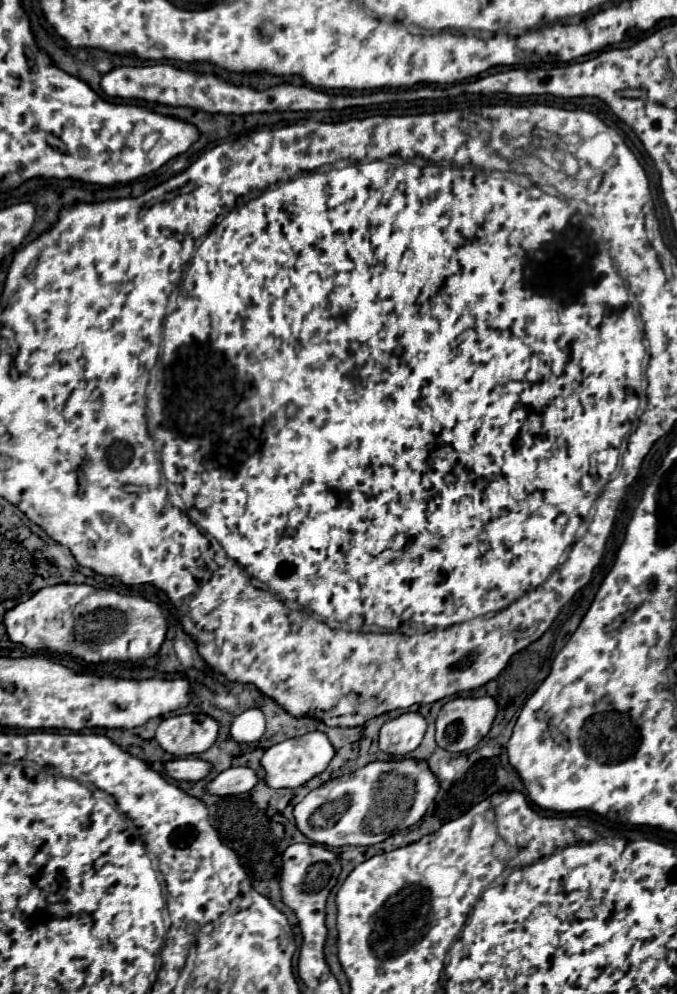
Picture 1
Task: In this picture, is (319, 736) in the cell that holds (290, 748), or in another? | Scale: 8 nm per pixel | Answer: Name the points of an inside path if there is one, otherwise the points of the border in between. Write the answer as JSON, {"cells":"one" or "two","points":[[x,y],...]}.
{"cells":"one","points":[[302,741]]}

